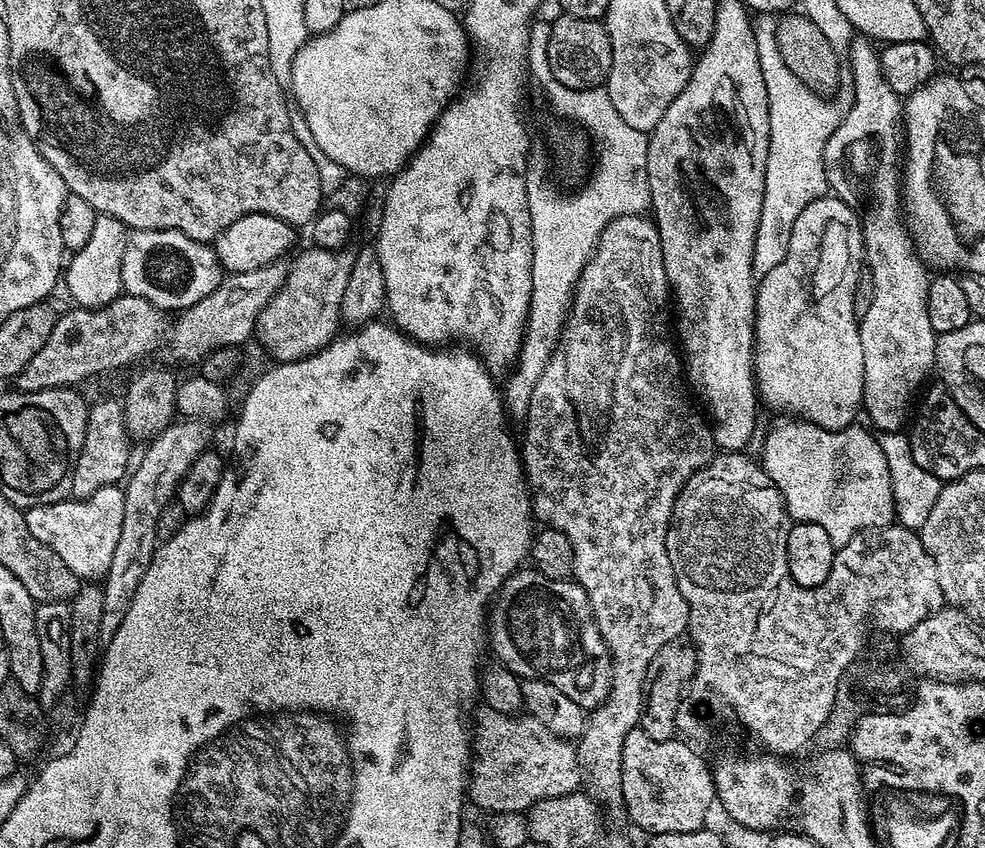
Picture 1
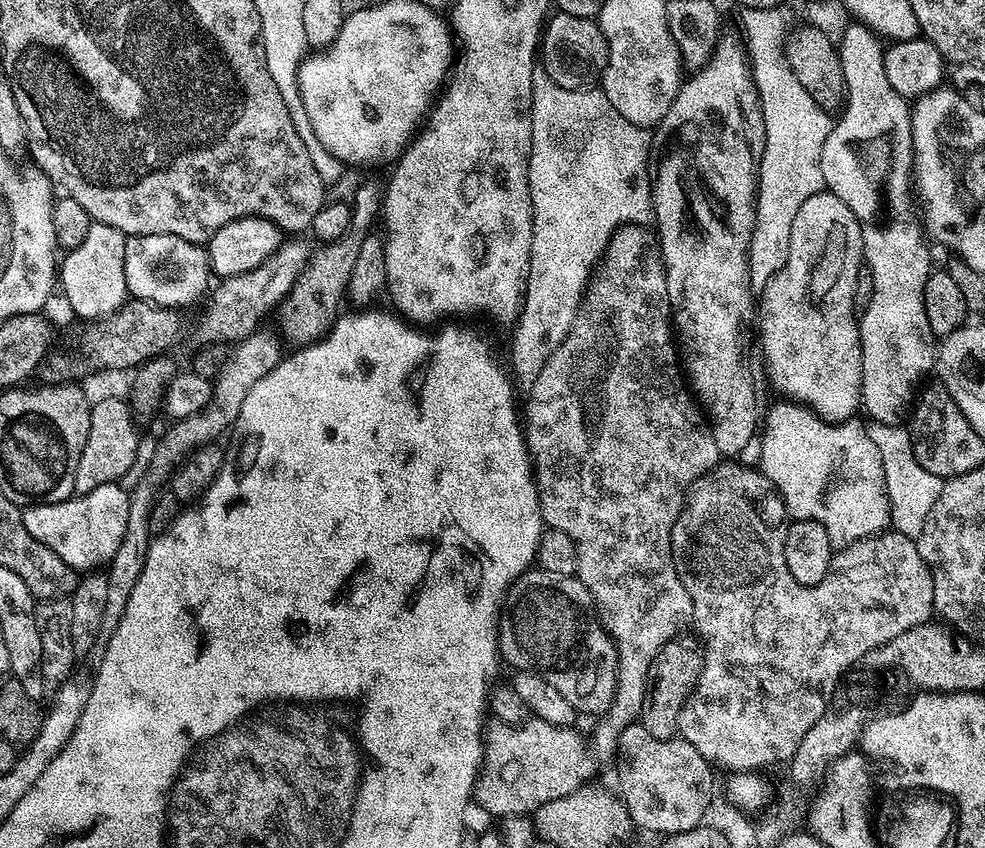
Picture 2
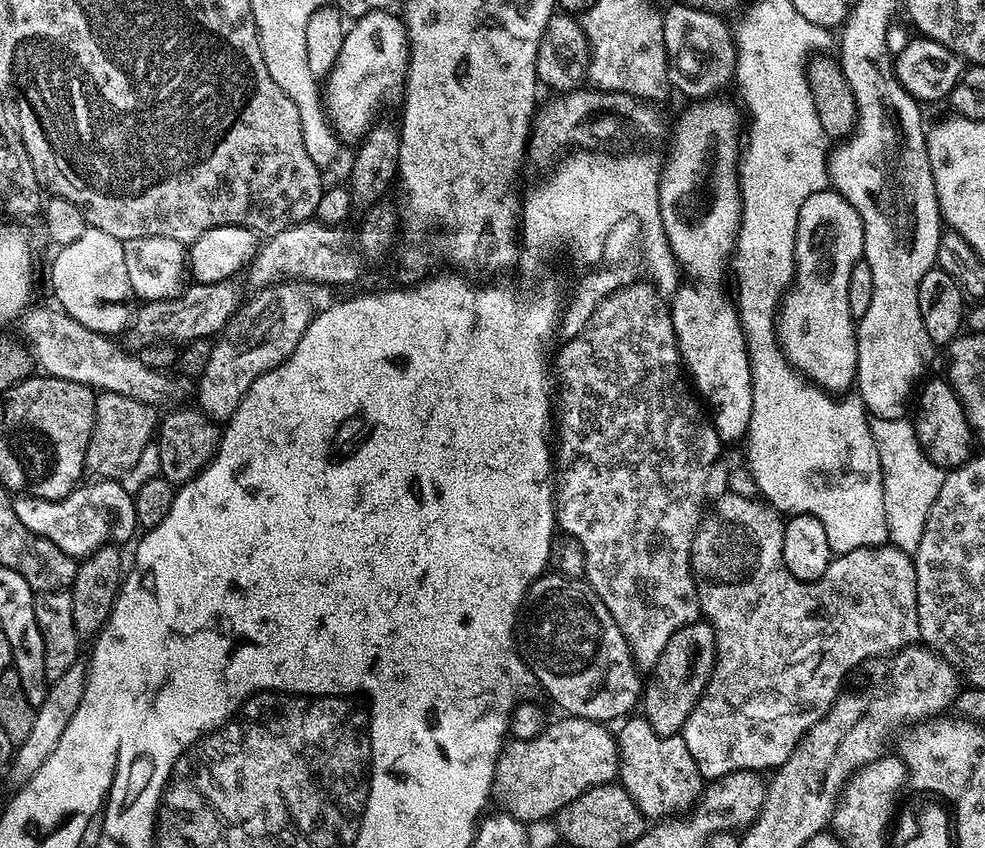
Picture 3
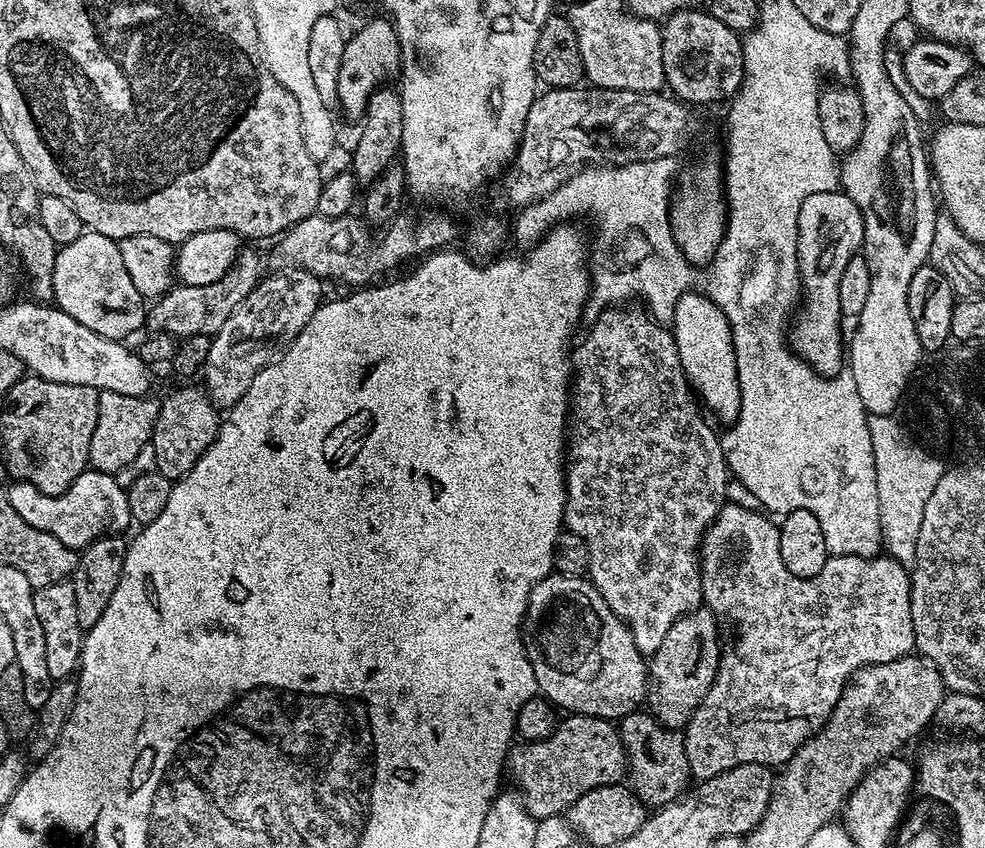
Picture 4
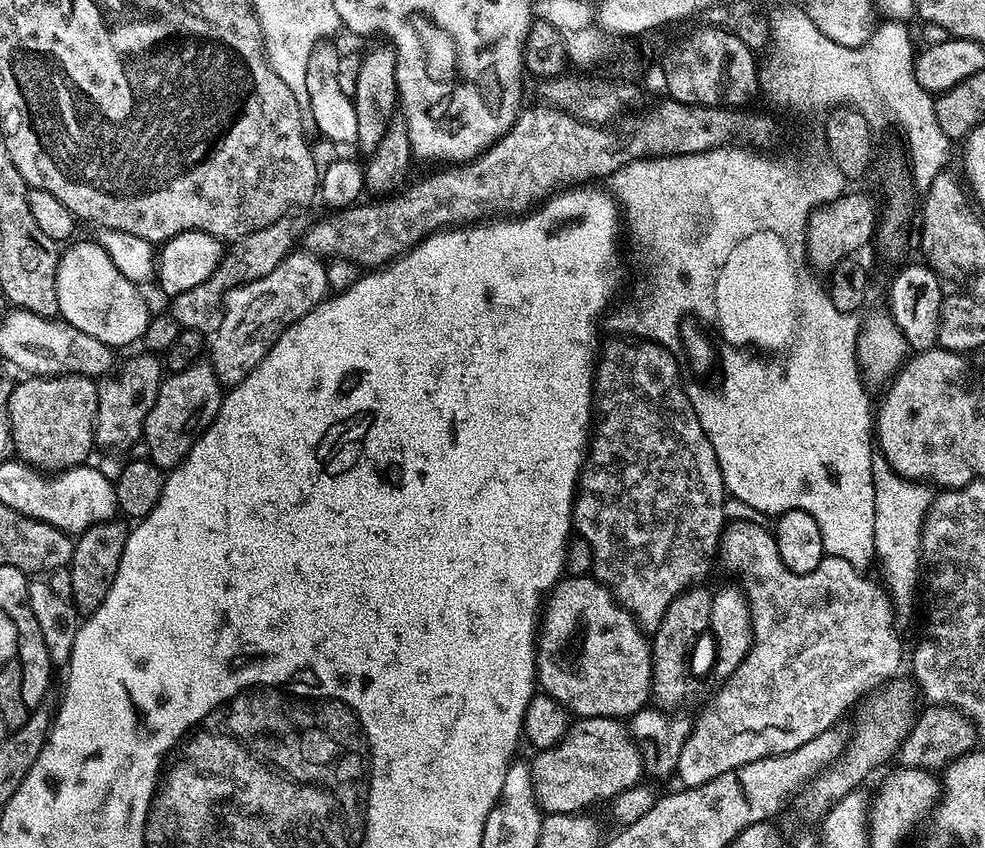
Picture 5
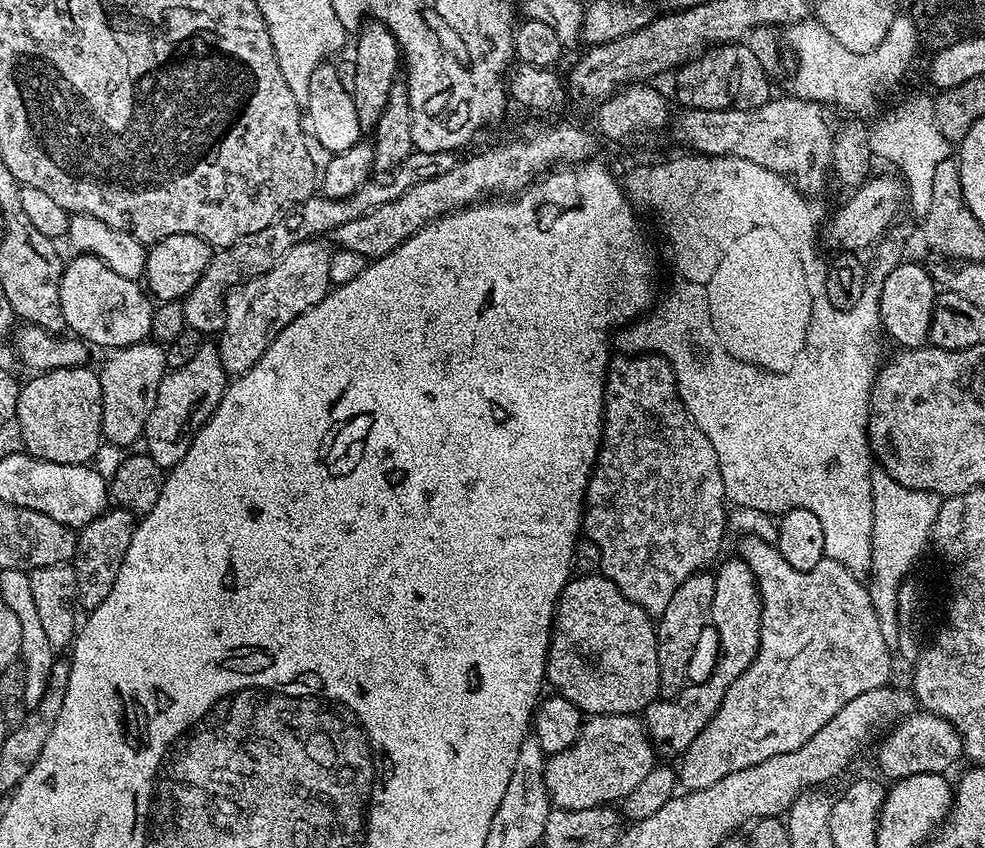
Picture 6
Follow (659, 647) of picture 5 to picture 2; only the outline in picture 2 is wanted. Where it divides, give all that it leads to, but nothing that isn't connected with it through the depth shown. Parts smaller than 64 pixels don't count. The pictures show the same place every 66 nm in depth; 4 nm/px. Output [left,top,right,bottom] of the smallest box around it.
[638,634,704,740]

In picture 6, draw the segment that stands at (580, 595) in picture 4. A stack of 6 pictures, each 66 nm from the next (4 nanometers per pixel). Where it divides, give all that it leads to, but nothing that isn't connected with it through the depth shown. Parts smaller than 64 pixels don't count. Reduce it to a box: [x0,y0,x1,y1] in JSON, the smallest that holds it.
[546,574,661,716]

